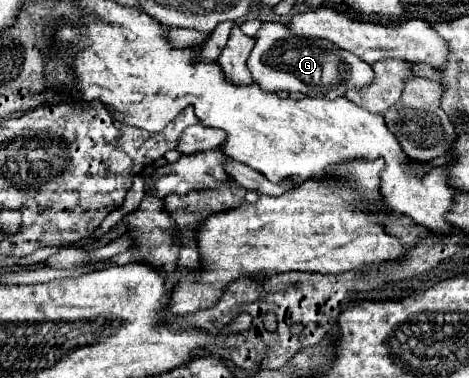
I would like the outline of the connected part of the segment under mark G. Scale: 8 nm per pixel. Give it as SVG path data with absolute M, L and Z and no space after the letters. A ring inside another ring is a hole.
M265 22L255 36L255 46L249 56L253 82L269 92L303 92L311 98L341 98L351 88L369 86L375 80L371 64L365 64L351 52L337 48L329 40L309 40L289 34L279 22Z

